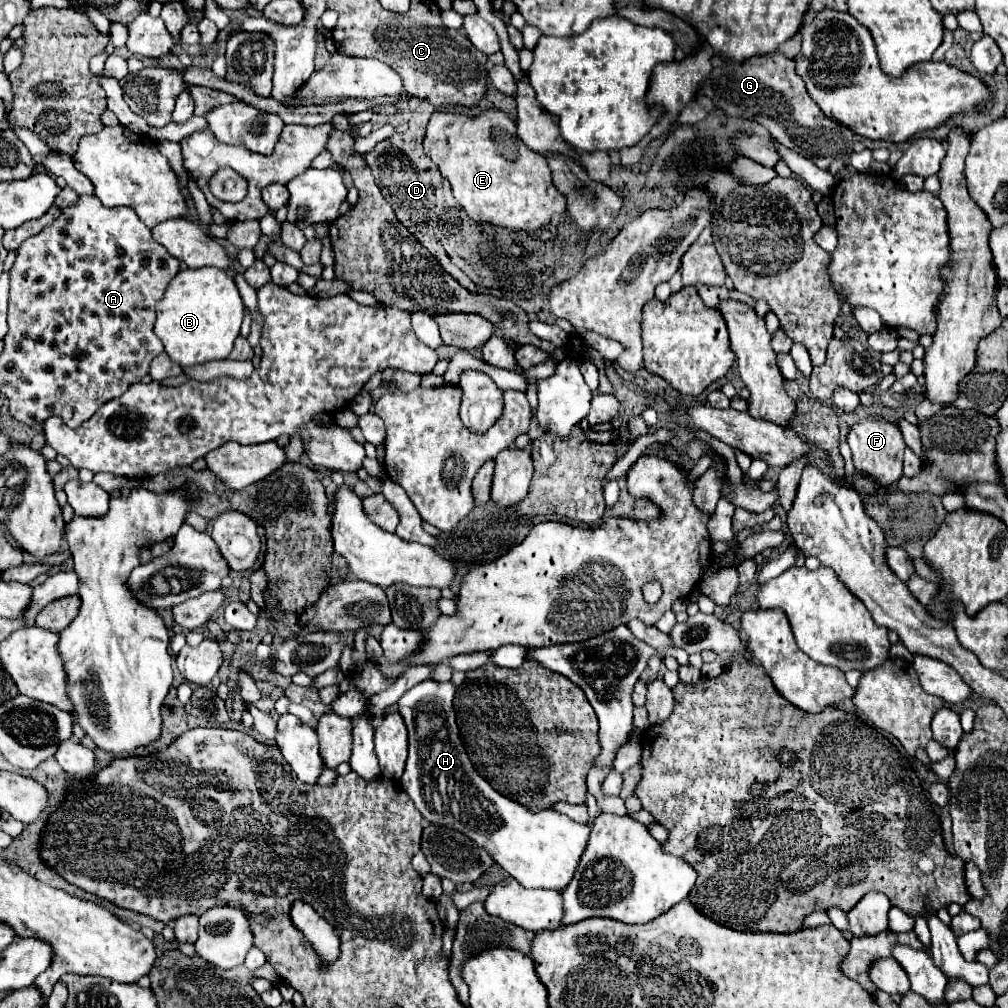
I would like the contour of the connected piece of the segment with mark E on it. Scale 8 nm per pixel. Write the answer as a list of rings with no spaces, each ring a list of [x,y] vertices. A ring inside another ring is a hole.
[[[490,109],[480,117],[466,117],[456,113],[434,113],[426,137],[424,149],[430,159],[440,167],[440,173],[452,185],[456,201],[464,207],[470,219],[478,223],[490,223],[498,227],[506,227],[512,231],[536,231],[550,223],[554,215],[562,215],[566,211],[566,199],[552,183],[550,167],[546,159],[538,153],[526,149],[526,145],[516,135],[516,123],[502,111]]]

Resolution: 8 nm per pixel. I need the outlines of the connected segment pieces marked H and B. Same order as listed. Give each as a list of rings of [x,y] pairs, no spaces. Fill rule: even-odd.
[[[432,679],[422,681],[420,685],[412,687],[406,695],[398,699],[398,711],[408,727],[408,761],[404,775],[400,779],[400,787],[408,797],[414,801],[416,809],[422,813],[422,817],[434,825],[448,827],[454,831],[460,831],[462,835],[470,837],[478,847],[486,849],[490,857],[506,871],[510,873],[520,885],[532,887],[532,889],[564,889],[570,883],[570,877],[574,875],[574,869],[580,861],[580,855],[586,849],[590,829],[588,825],[580,825],[566,815],[558,813],[556,809],[542,809],[538,813],[526,811],[524,805],[518,801],[506,799],[500,795],[496,789],[490,787],[490,783],[476,773],[474,765],[468,759],[468,753],[460,741],[458,733],[458,723],[456,723],[456,713],[454,713],[454,699],[456,687],[452,681],[438,683]]]
[[[216,267],[182,269],[168,285],[164,299],[156,305],[154,333],[164,343],[164,351],[180,367],[226,359],[240,333],[244,303],[238,287],[226,271]]]

